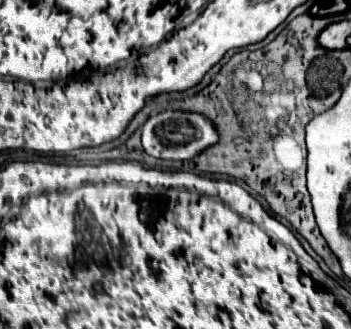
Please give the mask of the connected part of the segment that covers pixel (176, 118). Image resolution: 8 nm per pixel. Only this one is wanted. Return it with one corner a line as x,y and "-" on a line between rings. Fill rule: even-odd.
166,110
156,116
150,116
142,126
142,146
154,158
164,160
188,160
204,152
206,148
218,144
220,134
216,124
200,112
182,112
182,110

